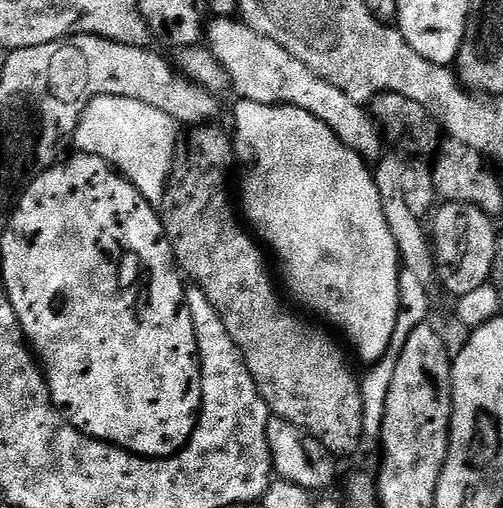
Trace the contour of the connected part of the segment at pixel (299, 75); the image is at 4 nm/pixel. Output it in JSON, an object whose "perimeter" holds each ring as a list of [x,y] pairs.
{"perimeter":[[[213,18],[207,24],[207,47],[230,74],[232,91],[243,100],[260,104],[289,104],[292,108],[315,114],[351,150],[373,162],[382,155],[383,133],[368,107],[357,104],[343,90],[331,86],[323,77],[315,75],[299,58],[287,54],[283,46],[255,34],[240,19]]]}

